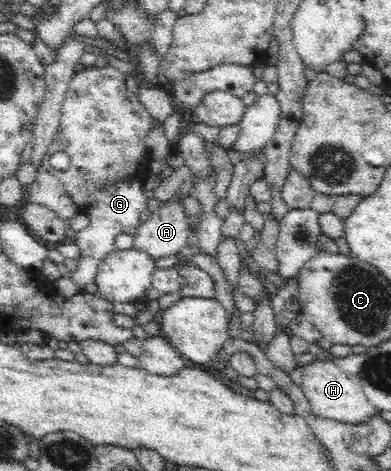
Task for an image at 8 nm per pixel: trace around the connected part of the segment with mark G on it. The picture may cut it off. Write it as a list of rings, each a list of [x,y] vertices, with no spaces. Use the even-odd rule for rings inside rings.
[[[111,64],[100,69],[85,68],[71,76],[71,82],[65,90],[61,104],[59,126],[45,154],[46,158],[41,162],[41,171],[57,177],[71,196],[72,202],[79,207],[79,213],[89,218],[89,226],[74,234],[77,238],[75,245],[81,251],[81,260],[72,278],[81,287],[81,291],[86,284],[95,281],[102,257],[116,250],[115,238],[120,234],[132,233],[133,228],[140,224],[140,214],[147,209],[148,200],[143,196],[143,182],[146,181],[145,176],[149,176],[147,174],[149,156],[145,152],[145,136],[153,126],[151,122],[153,122],[152,116],[138,97],[127,90],[125,75]],[[55,152],[65,152],[69,155],[70,165],[66,170],[57,170],[49,163],[48,157]]]

